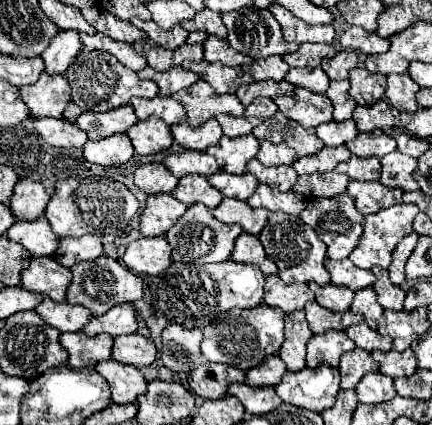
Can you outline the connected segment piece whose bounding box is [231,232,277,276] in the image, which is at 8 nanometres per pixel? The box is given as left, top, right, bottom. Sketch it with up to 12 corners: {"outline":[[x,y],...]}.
{"outline":[[237,236],[231,260],[255,264],[265,276],[277,274],[259,238]]}

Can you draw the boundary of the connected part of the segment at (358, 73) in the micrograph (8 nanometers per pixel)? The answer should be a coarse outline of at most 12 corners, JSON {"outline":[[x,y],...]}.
{"outline":[[365,68],[349,74],[349,94],[359,106],[385,94],[385,74]]}

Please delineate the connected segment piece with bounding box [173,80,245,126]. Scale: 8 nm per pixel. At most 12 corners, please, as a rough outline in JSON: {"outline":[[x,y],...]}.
{"outline":[[205,80],[179,90],[189,126],[217,114],[241,116],[235,94],[217,94]]}

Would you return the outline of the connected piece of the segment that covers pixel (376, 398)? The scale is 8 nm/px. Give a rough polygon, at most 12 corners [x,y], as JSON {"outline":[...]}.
{"outline":[[365,374],[355,388],[361,404],[381,404],[397,396],[393,378]]}

